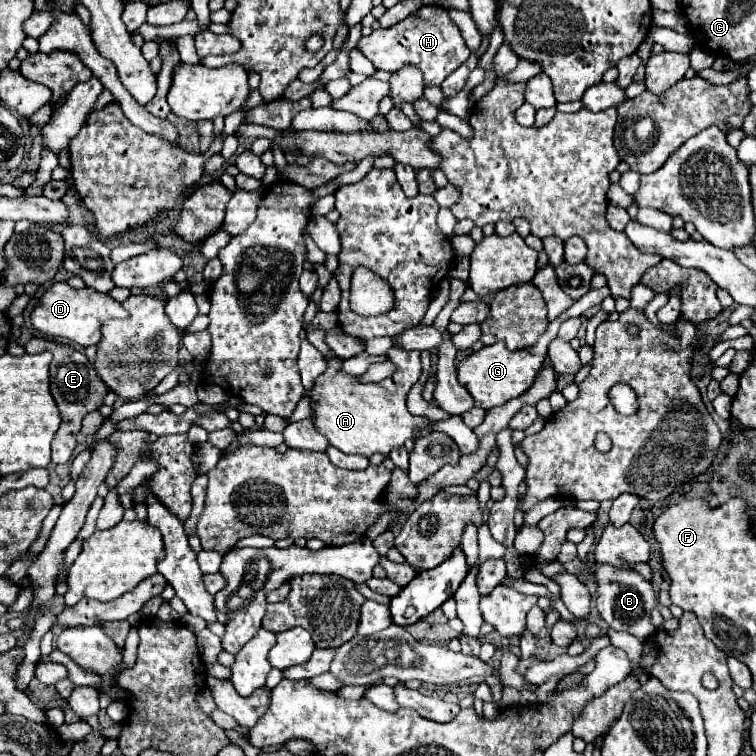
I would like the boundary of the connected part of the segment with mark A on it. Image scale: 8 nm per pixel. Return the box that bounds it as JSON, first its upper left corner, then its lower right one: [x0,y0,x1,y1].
[308,348,430,458]

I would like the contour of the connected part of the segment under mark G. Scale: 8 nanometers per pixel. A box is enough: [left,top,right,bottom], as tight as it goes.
[458,286,610,410]

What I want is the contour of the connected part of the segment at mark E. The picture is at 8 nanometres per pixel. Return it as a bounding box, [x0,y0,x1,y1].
[28,338,108,464]

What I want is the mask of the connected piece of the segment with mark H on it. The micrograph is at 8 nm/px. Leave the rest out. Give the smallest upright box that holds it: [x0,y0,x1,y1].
[356,6,472,86]

